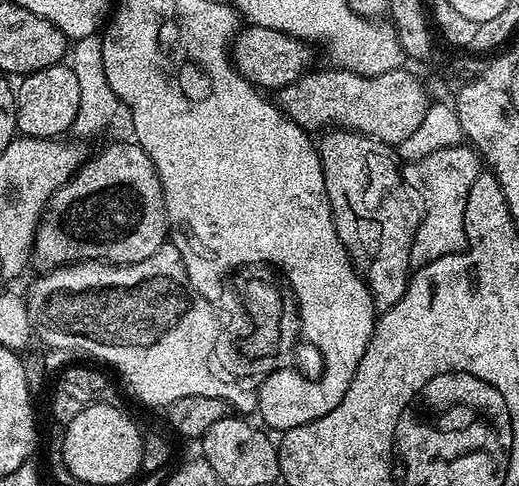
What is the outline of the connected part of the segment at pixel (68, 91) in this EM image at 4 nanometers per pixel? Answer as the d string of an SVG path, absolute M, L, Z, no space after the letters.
M59 64L40 68L36 72L25 75L17 83L18 95L18 134L27 138L61 139L69 135L76 120L80 105L79 81L70 64Z

